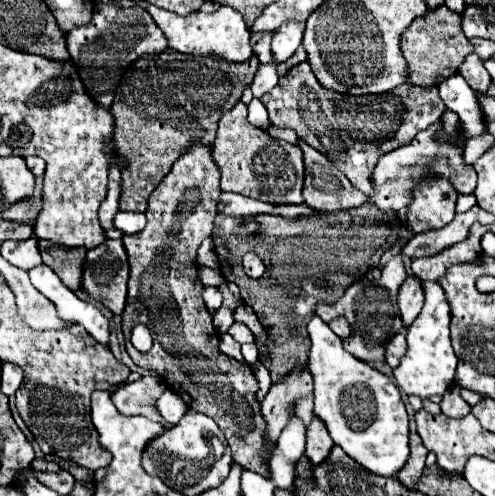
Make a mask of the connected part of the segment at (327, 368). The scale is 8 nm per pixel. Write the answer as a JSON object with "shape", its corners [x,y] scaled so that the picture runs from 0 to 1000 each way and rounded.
{"shape":[[[630,637],[622,653],[630,702],[622,742],[634,758],[634,835],[659,851],[671,887],[739,948],[772,960],[800,960],[828,915],[826,843],[804,778],[768,746],[715,722],[691,702],[691,685]]]}

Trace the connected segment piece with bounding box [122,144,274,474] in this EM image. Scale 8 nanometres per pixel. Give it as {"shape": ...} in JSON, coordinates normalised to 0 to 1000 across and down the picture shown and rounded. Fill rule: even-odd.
{"shape":[[[392,290],[380,310],[347,335],[311,391],[303,391],[295,460],[246,480],[263,532],[246,669],[255,710],[275,738],[315,750],[388,827],[408,827],[408,835],[420,835],[444,859],[477,935],[493,948],[541,956],[541,923],[554,899],[529,887],[537,855],[529,851],[525,815],[517,806],[521,770],[501,734],[485,734],[444,710],[444,681],[408,609],[412,577],[396,552],[396,504],[428,468],[440,395],[440,339],[424,319],[424,298]],[[275,653],[295,653],[311,681],[311,698],[295,714],[279,710],[263,690],[263,669]]]}

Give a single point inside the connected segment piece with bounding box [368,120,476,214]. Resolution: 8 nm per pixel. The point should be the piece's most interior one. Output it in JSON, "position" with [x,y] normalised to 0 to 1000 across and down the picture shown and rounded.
{"position":[796,351]}

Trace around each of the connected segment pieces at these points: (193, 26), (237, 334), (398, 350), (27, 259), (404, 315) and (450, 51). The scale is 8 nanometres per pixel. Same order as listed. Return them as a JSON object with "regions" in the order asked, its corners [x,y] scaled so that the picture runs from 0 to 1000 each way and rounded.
{"regions":[[[[311,8],[303,16],[291,16],[315,52],[327,60],[327,69],[339,81],[339,97],[372,105],[372,109],[400,109],[400,113],[440,113],[465,125],[497,125],[509,117],[505,109],[505,60],[497,56],[489,28],[465,12],[448,12],[444,20],[428,28],[412,24],[388,24],[380,32],[360,32],[352,24],[327,20]]],[[[473,649],[473,653],[461,661],[461,673],[465,673],[477,690],[485,690],[485,694],[509,690],[509,669],[505,669],[505,661],[501,661],[497,653],[489,653],[489,649]]],[[[800,673],[780,694],[780,734],[788,734],[788,742],[804,738],[804,730],[808,730],[816,710],[820,710],[820,677],[816,673]]],[[[57,480],[44,488],[4,488],[4,516],[24,532],[36,536],[44,544],[61,544],[69,536],[85,532],[85,520],[77,512],[77,496],[73,496],[73,480]]],[[[824,556],[820,569],[812,573],[812,581],[804,589],[804,621],[808,621],[812,653],[816,653],[816,661],[824,661],[853,625],[853,581],[848,581],[844,560]]],[[[897,8],[881,20],[865,20],[857,32],[840,36],[808,73],[808,101],[820,121],[820,153],[824,169],[869,177],[885,173],[893,161],[901,161],[913,149],[925,149],[929,129],[937,117],[958,105],[958,93],[949,81],[933,69],[929,52],[929,28],[905,20]]]]}

